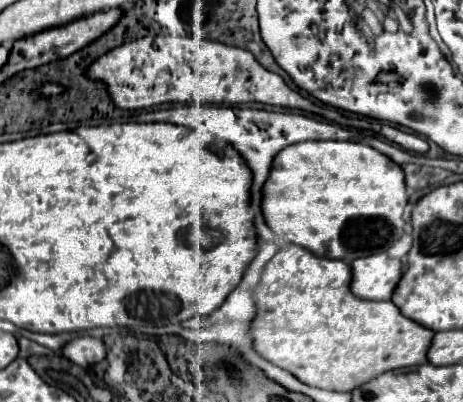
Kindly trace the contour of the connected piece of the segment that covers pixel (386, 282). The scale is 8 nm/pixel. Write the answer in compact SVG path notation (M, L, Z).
M385 253L351 261L351 291L359 299L373 301L391 299L399 277L401 277L399 259L391 259Z

